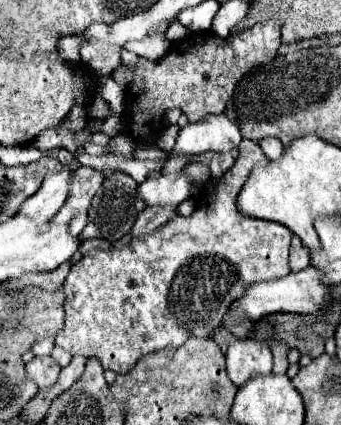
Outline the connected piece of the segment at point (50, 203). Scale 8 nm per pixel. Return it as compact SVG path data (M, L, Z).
M62 148L58 152L58 160L62 162L62 170L58 170L56 174L48 174L48 178L44 178L40 190L20 206L18 214L40 222L40 220L50 220L56 214L56 210L60 210L60 206L64 204L64 198L68 194L70 164L74 160L74 154L68 152L66 148Z

